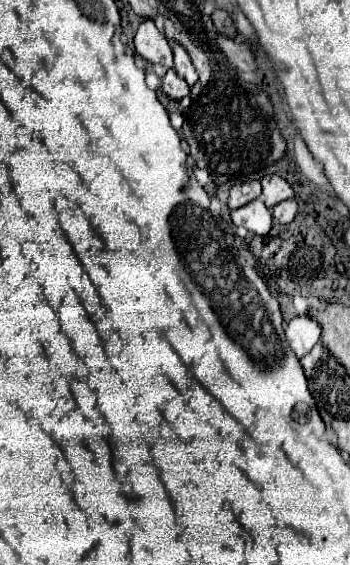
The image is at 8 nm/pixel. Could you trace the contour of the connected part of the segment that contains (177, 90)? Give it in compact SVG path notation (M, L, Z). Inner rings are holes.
M173 69L167 71L167 75L163 77L161 87L163 87L163 91L165 91L171 99L175 99L175 101L181 101L183 97L189 95L189 85L183 83L183 79L179 79Z

